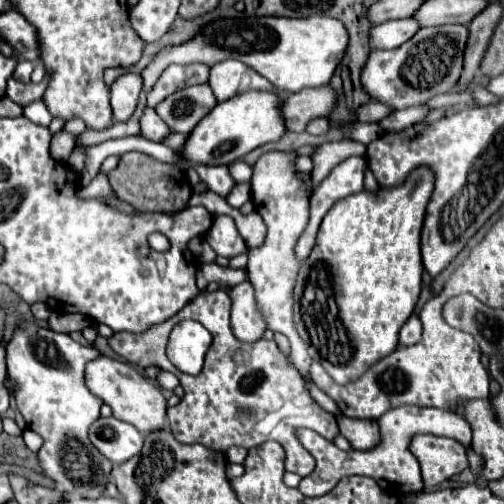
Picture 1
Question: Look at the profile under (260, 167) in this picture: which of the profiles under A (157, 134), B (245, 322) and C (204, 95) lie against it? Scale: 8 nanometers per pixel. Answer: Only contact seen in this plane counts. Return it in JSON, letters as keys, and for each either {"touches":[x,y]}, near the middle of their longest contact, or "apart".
{"A":"apart","B":{"touches":[255,303]},"C":"apart"}

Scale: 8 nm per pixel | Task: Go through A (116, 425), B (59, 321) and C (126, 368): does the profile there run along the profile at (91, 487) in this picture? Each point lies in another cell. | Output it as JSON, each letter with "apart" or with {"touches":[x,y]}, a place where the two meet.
{"A":{"touches":[95,446]},"B":{"touches":[58,331]},"C":{"touches":[85,382]}}

